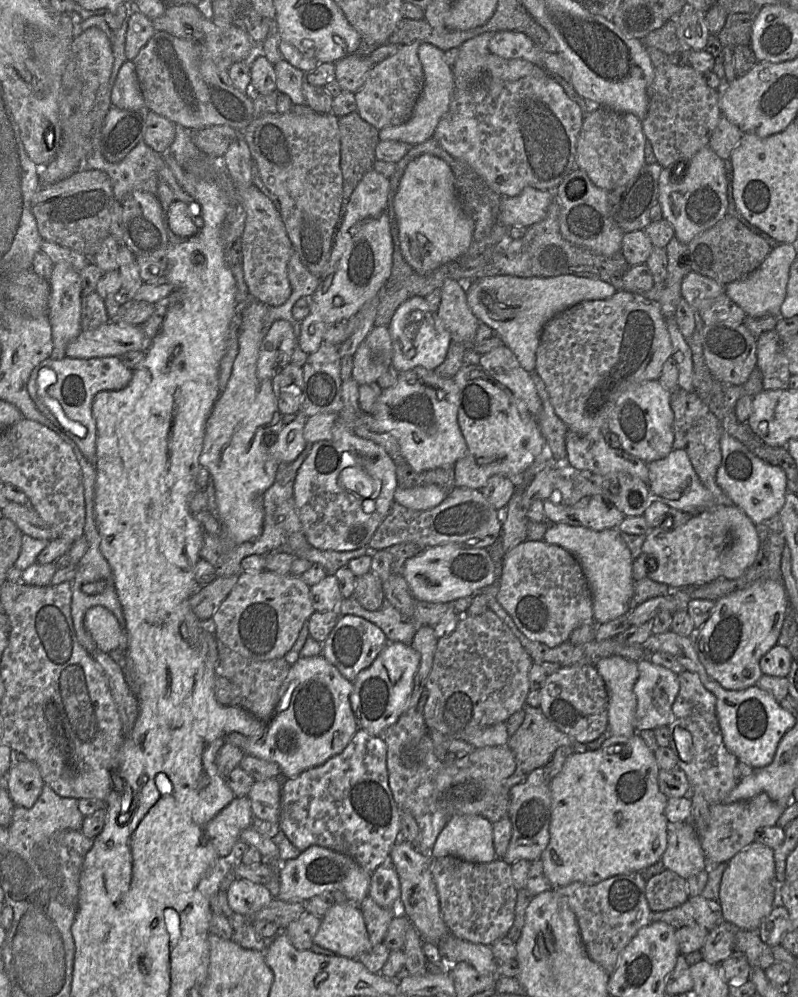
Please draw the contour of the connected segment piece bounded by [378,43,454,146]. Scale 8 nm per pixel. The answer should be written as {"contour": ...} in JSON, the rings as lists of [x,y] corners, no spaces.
{"contour":[[[421,43],[419,45],[418,57],[424,72],[424,86],[422,92],[415,104],[410,119],[399,126],[379,130],[379,140],[402,141],[414,146],[433,137],[439,121],[449,109],[454,90],[452,67],[444,61],[443,56],[444,52],[432,44]]]}

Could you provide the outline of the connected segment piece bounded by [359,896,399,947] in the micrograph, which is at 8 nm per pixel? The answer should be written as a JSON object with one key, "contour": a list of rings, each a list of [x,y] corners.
{"contour":[[[369,896],[359,904],[359,909],[372,947],[381,944],[392,918],[399,911],[383,908]]]}

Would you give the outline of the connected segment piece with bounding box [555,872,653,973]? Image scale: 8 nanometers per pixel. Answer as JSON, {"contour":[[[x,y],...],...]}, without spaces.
{"contour":[[[641,872],[617,875],[598,884],[572,883],[555,888],[566,897],[576,915],[589,957],[608,973],[612,973],[621,951],[641,928],[651,923],[653,912],[646,900],[646,881]]]}

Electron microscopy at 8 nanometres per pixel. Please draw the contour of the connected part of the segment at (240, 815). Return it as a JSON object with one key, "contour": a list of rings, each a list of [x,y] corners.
{"contour":[[[235,797],[209,821],[206,830],[216,852],[229,862],[234,844],[240,839],[241,832],[250,826],[255,826],[255,818],[249,798]]]}

